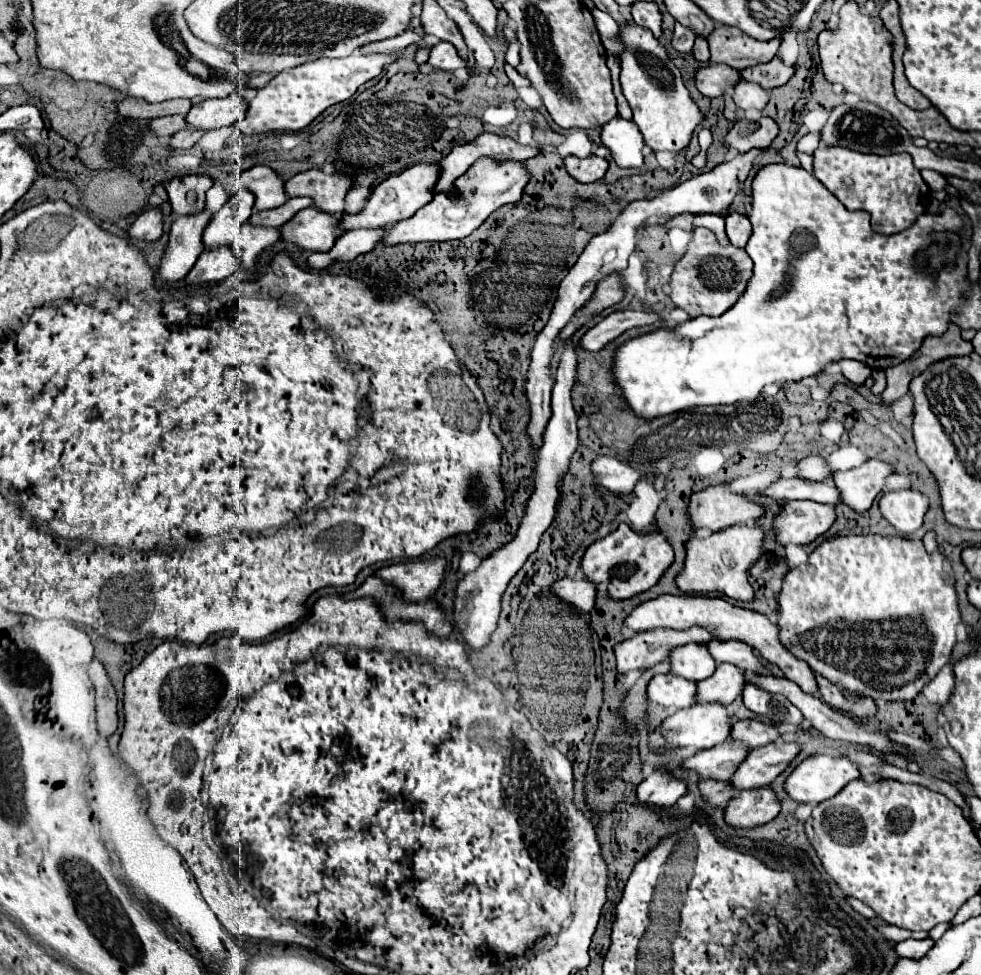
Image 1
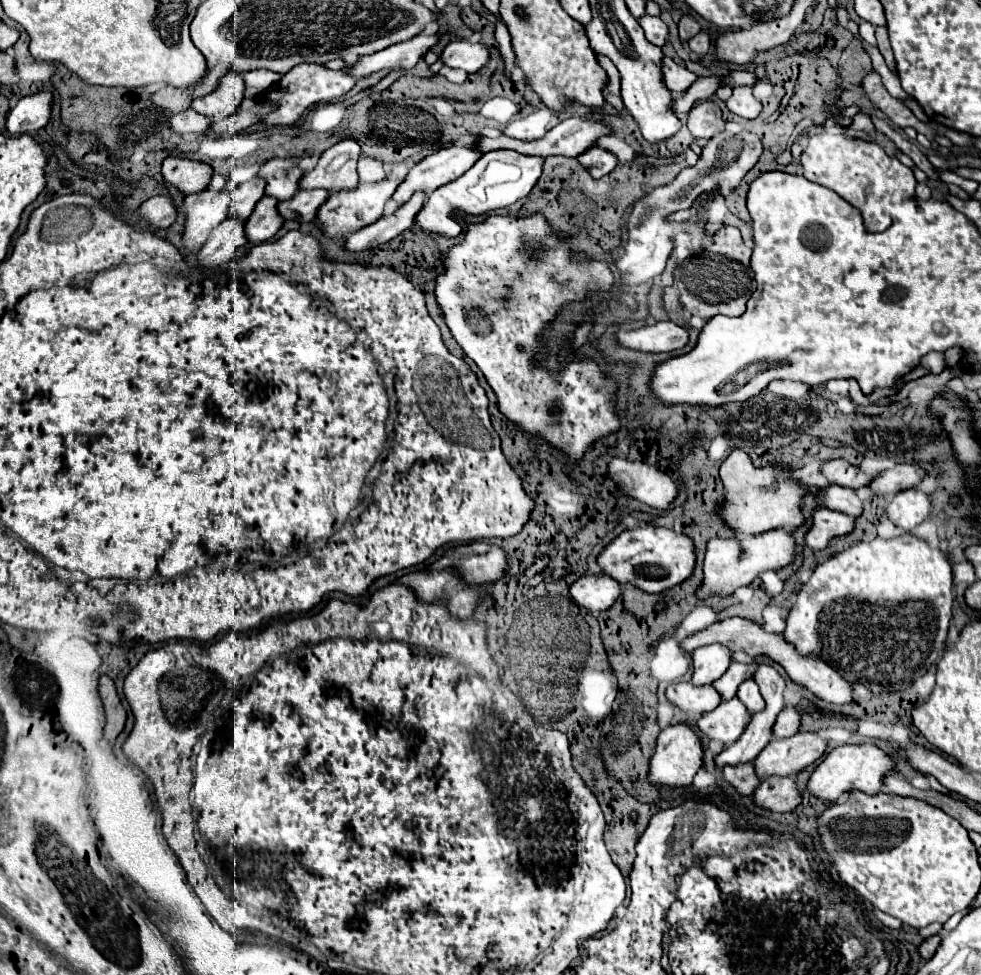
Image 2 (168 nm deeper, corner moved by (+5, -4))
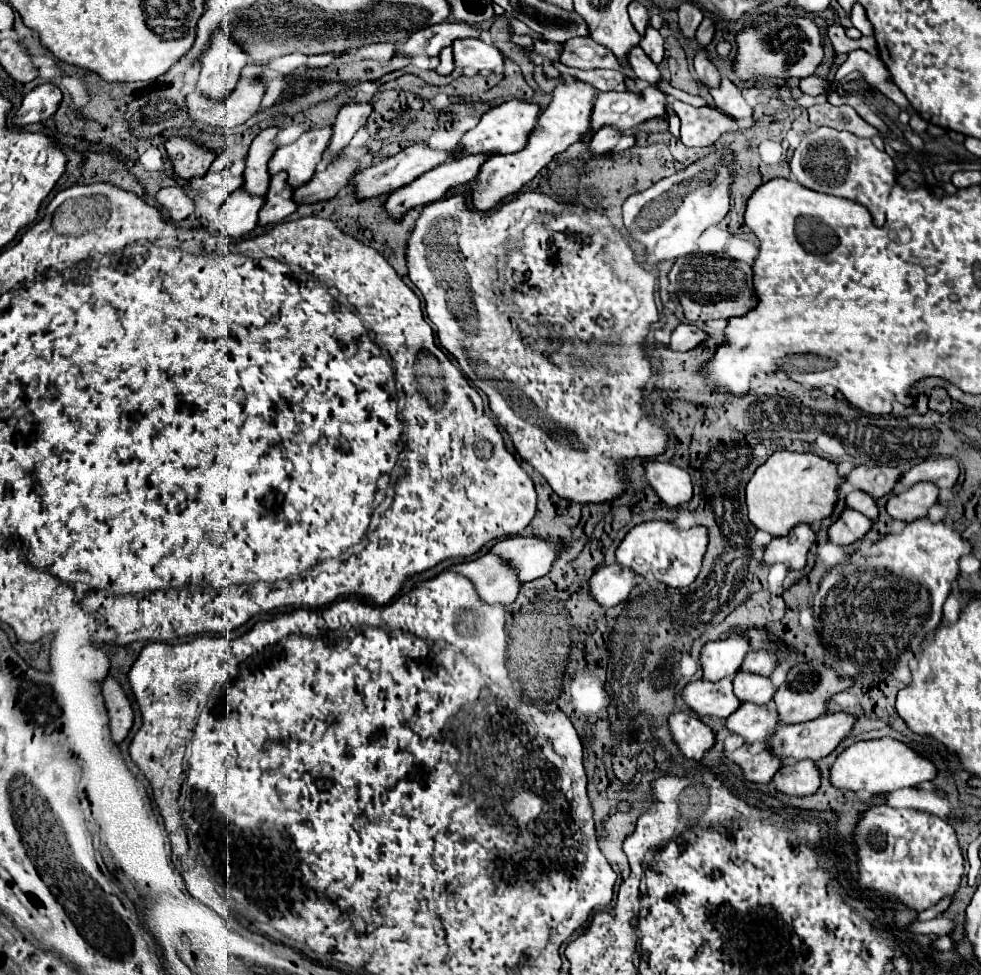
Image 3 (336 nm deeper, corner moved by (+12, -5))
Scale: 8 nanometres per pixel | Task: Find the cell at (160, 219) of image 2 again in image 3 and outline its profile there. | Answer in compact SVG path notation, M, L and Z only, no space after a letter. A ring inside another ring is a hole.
M165 187L155 195L155 201L165 209L171 221L181 221L193 213L193 201L183 193L181 187Z

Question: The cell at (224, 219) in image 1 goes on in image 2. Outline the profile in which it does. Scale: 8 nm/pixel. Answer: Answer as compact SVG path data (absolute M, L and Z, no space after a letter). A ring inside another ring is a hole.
M254 176L252 180L240 184L236 190L234 190L234 200L230 204L230 214L238 214L242 220L246 220L256 202L264 196L264 188L266 188L266 180L260 178L260 176Z

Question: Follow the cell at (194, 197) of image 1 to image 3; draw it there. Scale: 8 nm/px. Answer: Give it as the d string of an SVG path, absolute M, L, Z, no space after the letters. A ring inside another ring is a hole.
M173 137L165 143L169 161L173 165L173 173L179 179L195 179L195 177L203 177L211 165L211 161L215 159L215 153L199 147L193 141L181 139L181 137Z

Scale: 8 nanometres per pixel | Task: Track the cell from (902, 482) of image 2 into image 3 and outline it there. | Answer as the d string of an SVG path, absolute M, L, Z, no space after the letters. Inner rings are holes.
M937 457L937 459L925 459L919 465L905 471L899 477L897 487L899 489L909 489L909 487L913 487L921 481L929 481L929 483L935 483L939 489L949 489L949 487L953 487L957 477L959 477L957 463L953 459Z

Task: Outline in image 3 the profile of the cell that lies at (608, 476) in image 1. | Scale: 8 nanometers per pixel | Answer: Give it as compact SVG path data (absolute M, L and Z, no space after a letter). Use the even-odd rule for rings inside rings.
M645 461L643 469L651 489L667 507L689 503L693 495L693 485L687 471L663 461Z

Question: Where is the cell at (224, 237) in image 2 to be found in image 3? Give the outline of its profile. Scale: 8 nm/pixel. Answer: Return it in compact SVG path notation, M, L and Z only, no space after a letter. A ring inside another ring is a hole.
M243 189L233 191L231 199L219 209L219 219L229 239L241 239L257 225L257 211L263 205L263 197L251 197Z

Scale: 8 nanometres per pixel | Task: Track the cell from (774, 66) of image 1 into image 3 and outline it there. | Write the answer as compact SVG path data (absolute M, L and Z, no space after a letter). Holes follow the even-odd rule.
M649 85L647 89L643 89L643 99L635 99L635 95L627 91L603 93L595 101L589 133L583 135L581 141L589 143L595 131L599 131L605 125L611 125L617 131L629 131L651 117L665 117L669 105L669 95L663 93L657 85Z

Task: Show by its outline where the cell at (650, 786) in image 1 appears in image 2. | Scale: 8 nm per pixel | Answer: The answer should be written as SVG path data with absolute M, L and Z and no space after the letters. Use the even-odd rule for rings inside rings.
M680 722L660 732L650 762L650 780L660 786L690 786L702 766L704 748L694 730Z

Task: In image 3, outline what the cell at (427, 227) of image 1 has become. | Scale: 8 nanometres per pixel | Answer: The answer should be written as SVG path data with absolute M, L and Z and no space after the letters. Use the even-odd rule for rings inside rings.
M573 81L573 83L563 83L555 87L553 91L553 101L549 107L543 111L543 117L539 119L535 135L529 137L527 145L519 153L511 155L495 155L489 157L481 167L477 177L467 183L471 191L471 201L477 211L491 211L495 209L505 197L521 191L523 185L533 181L533 177L561 151L565 151L569 145L581 139L583 133L587 133L589 127L589 115L593 107L593 87L583 81Z

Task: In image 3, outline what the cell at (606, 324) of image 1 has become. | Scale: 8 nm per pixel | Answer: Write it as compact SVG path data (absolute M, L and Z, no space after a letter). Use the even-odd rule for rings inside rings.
M677 325L677 329L673 329L671 333L671 343L667 345L667 349L671 351L689 351L693 347L697 347L699 343L703 343L707 339L707 335L693 327L693 325Z

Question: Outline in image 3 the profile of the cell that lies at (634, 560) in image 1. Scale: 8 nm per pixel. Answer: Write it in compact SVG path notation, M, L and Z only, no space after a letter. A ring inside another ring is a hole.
M649 521L635 525L625 535L625 539L615 551L615 561L641 577L653 575L657 581L669 587L687 587L695 581L701 569L705 547L707 547L707 529L701 525L691 527L687 531L677 531L669 521Z

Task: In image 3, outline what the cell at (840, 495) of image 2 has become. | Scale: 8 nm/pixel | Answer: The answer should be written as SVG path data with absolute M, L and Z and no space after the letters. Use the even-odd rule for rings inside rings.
M853 491L845 497L845 505L849 509L855 509L863 515L867 515L869 519L877 519L877 505L875 505L875 499L863 491Z

